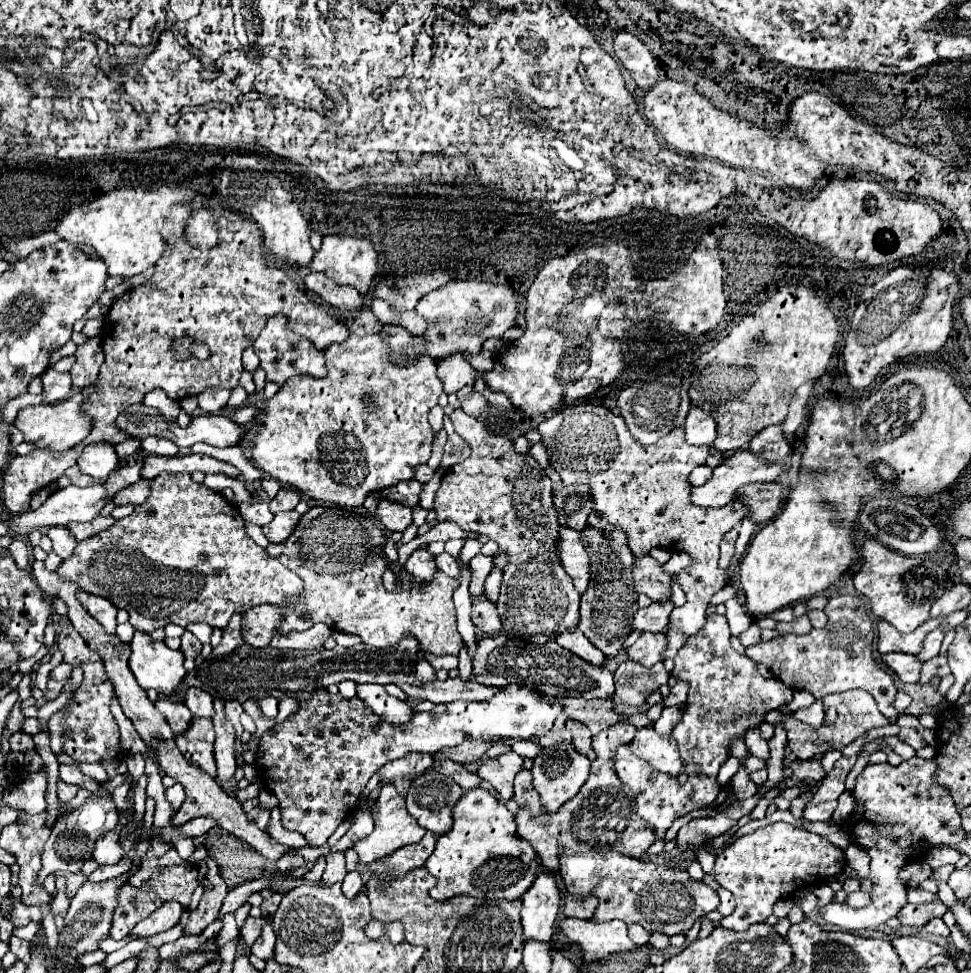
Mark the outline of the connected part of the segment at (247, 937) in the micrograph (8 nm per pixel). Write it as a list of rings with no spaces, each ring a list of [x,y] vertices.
[[[248,917],[248,919],[246,919],[244,927],[240,929],[240,935],[242,935],[246,947],[252,947],[254,941],[260,937],[260,933],[262,933],[262,925],[264,925],[264,917],[258,917],[258,919]]]

